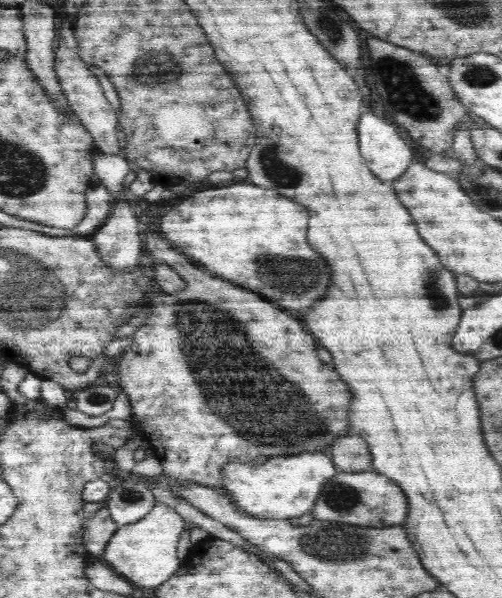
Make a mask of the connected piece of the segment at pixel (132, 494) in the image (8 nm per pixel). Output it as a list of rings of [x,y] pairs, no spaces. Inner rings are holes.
[[[117,476],[110,483],[112,490],[105,505],[120,527],[135,524],[156,503],[154,493],[145,484],[141,485],[137,476]]]

